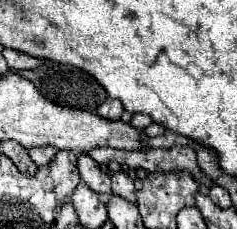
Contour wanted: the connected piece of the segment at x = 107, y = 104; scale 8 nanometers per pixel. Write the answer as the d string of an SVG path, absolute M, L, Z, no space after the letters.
M107 99L97 109L97 115L101 115L103 119L121 119L121 113L123 113L123 105L119 99Z

